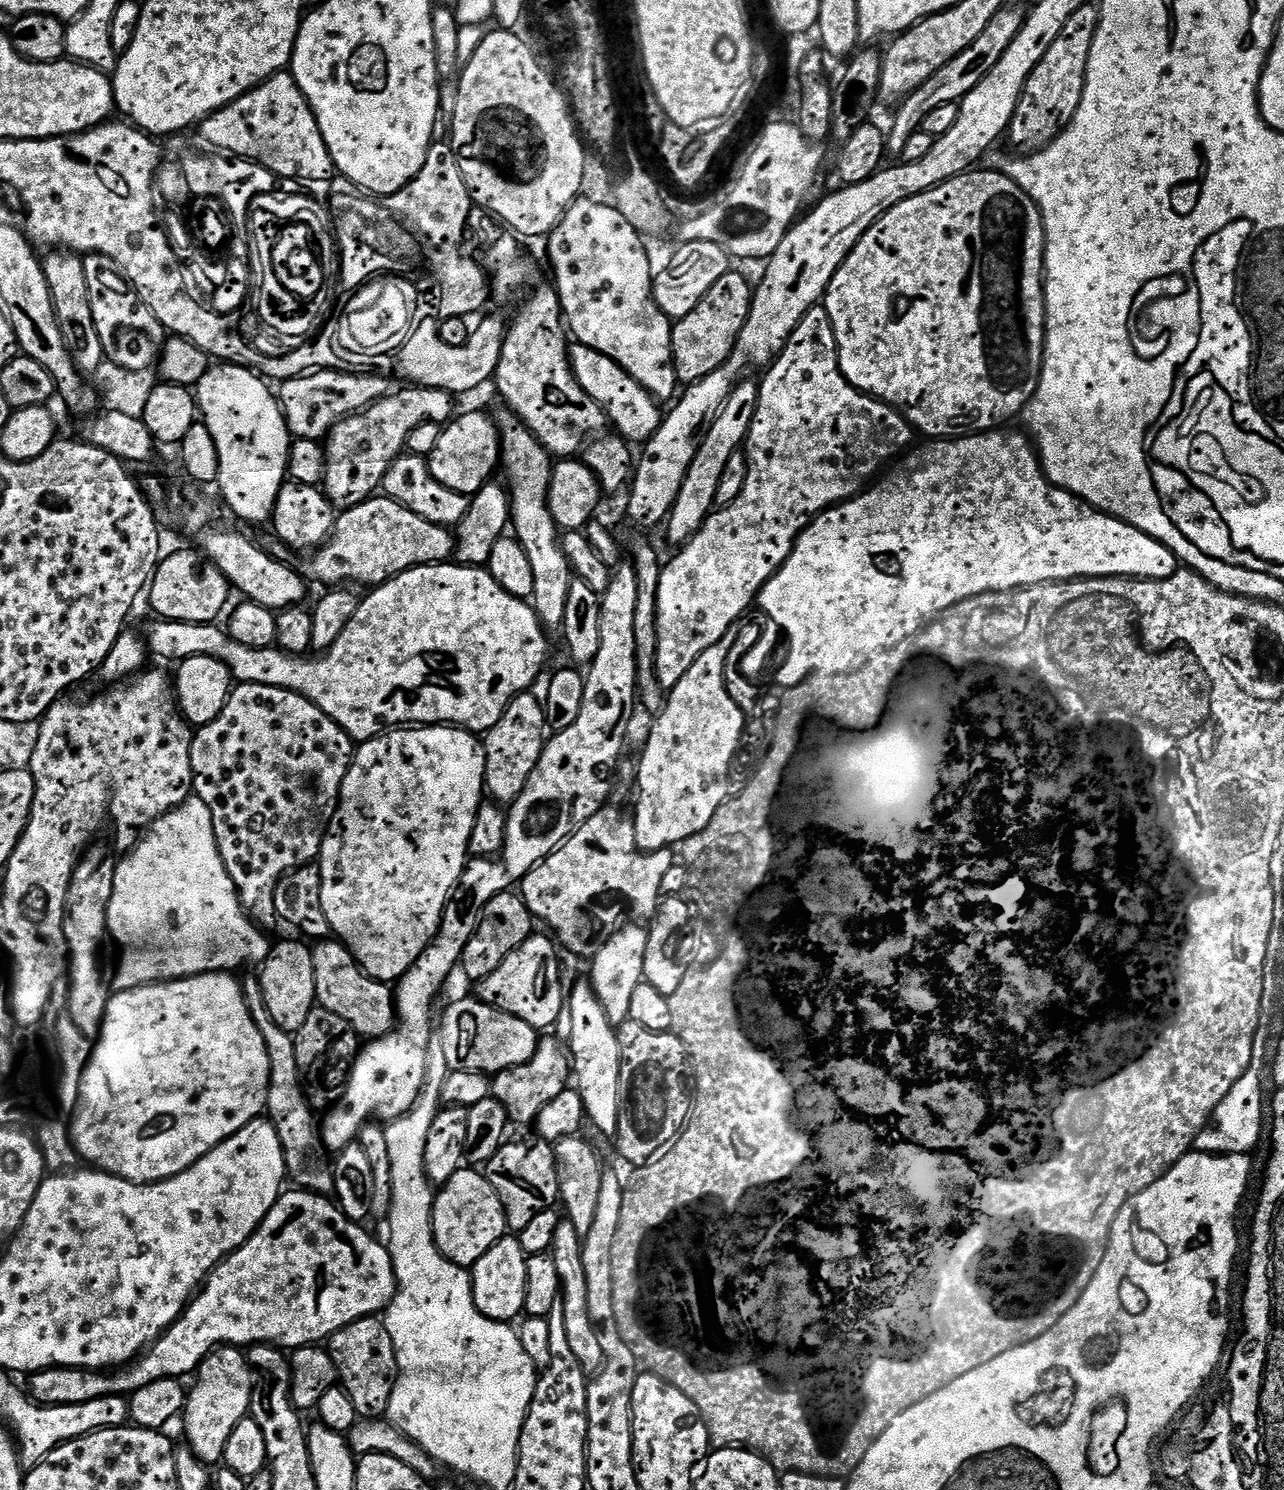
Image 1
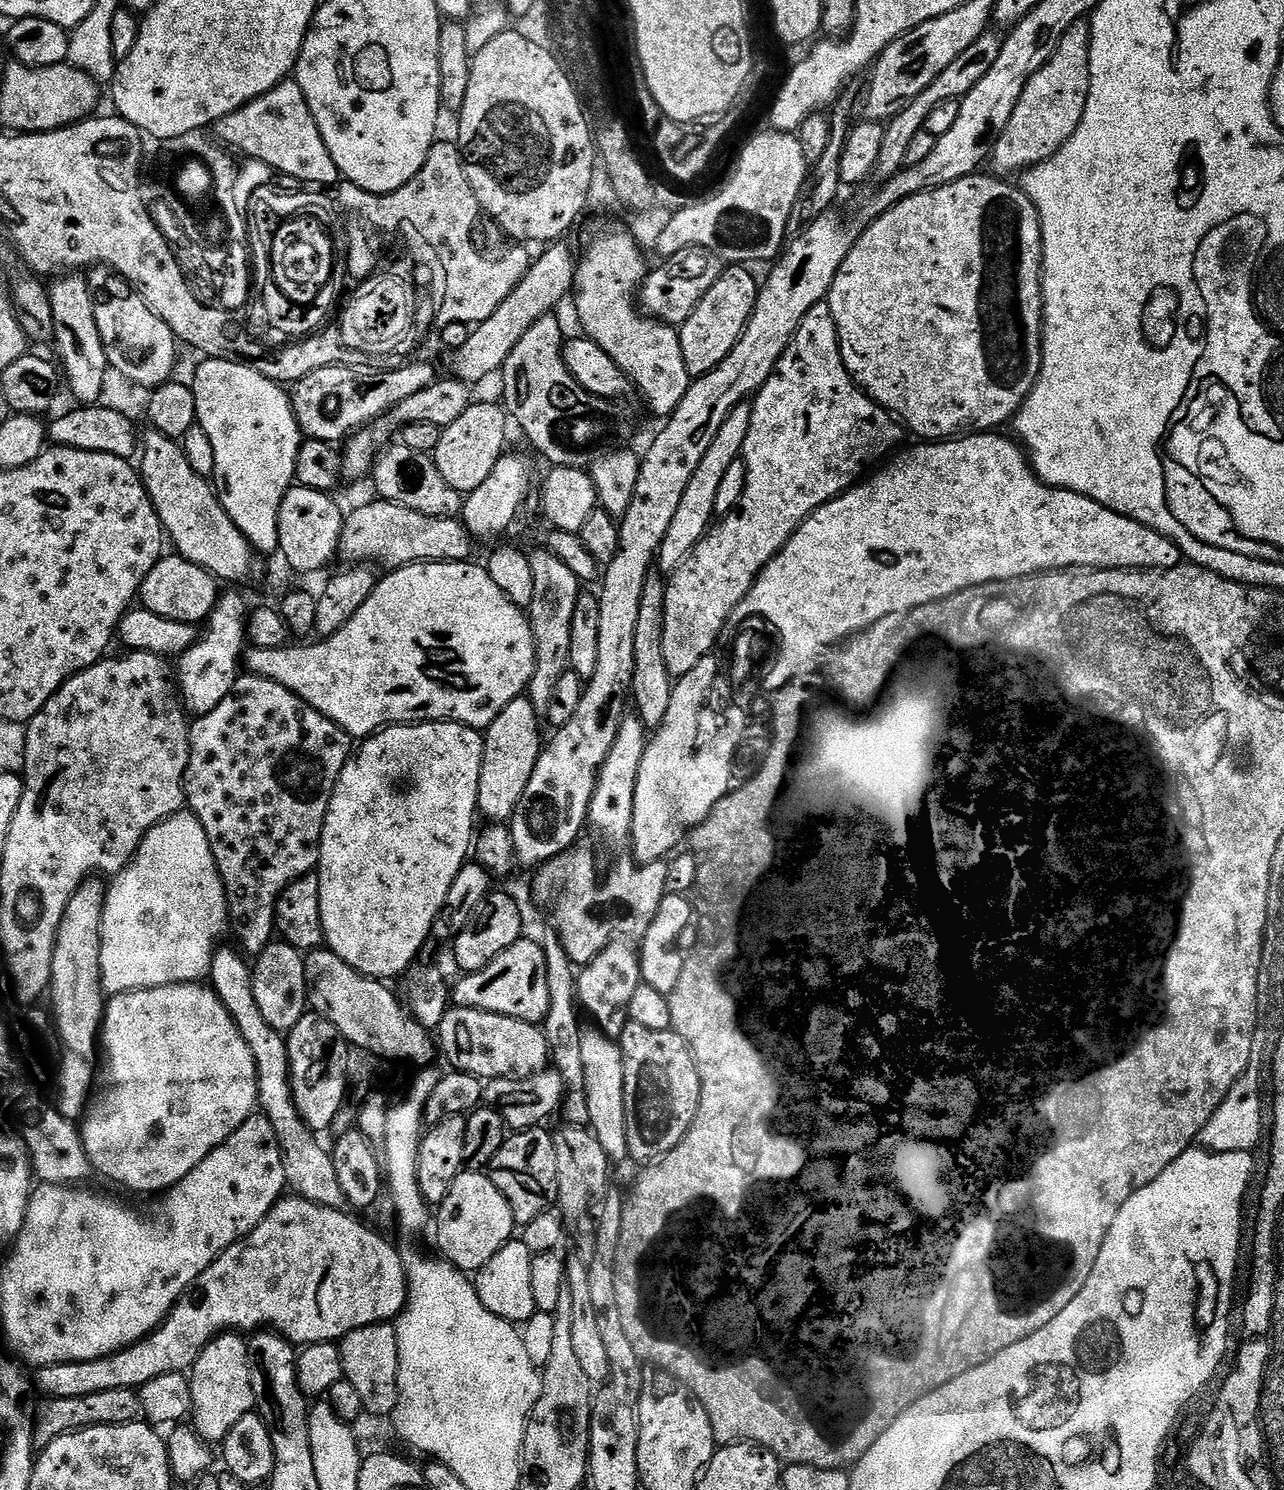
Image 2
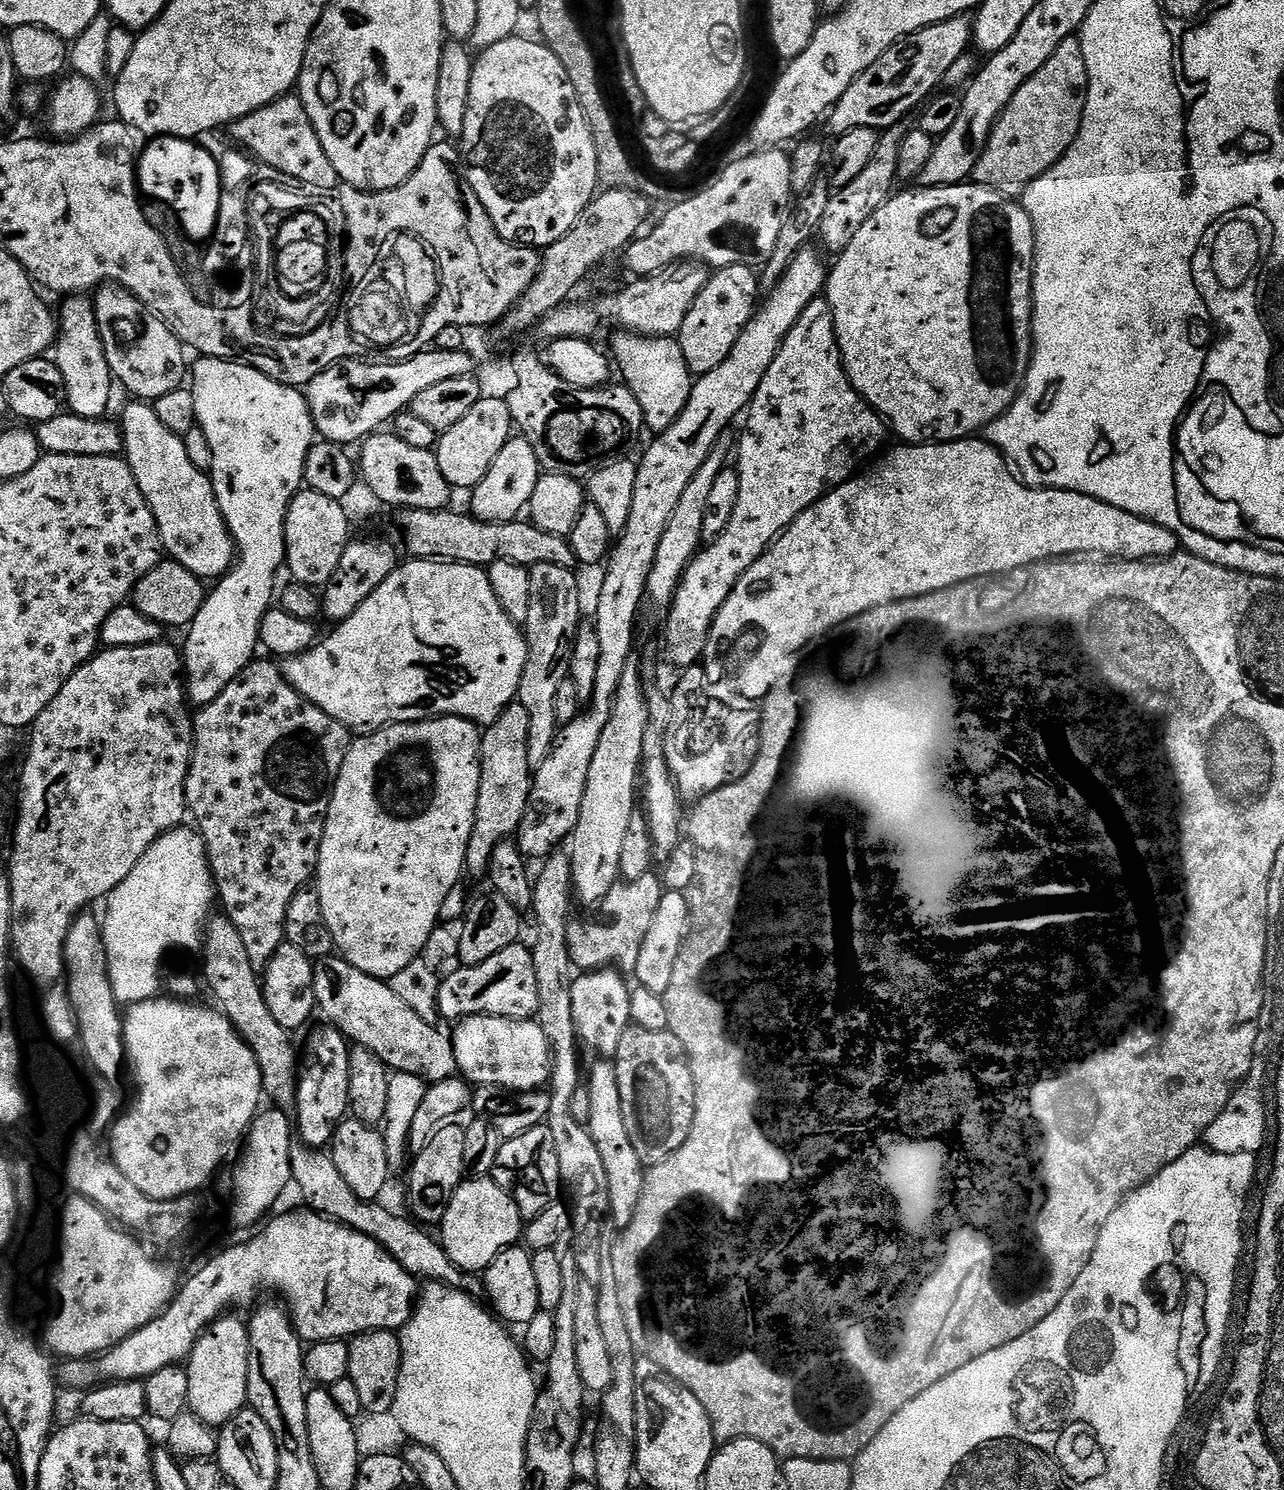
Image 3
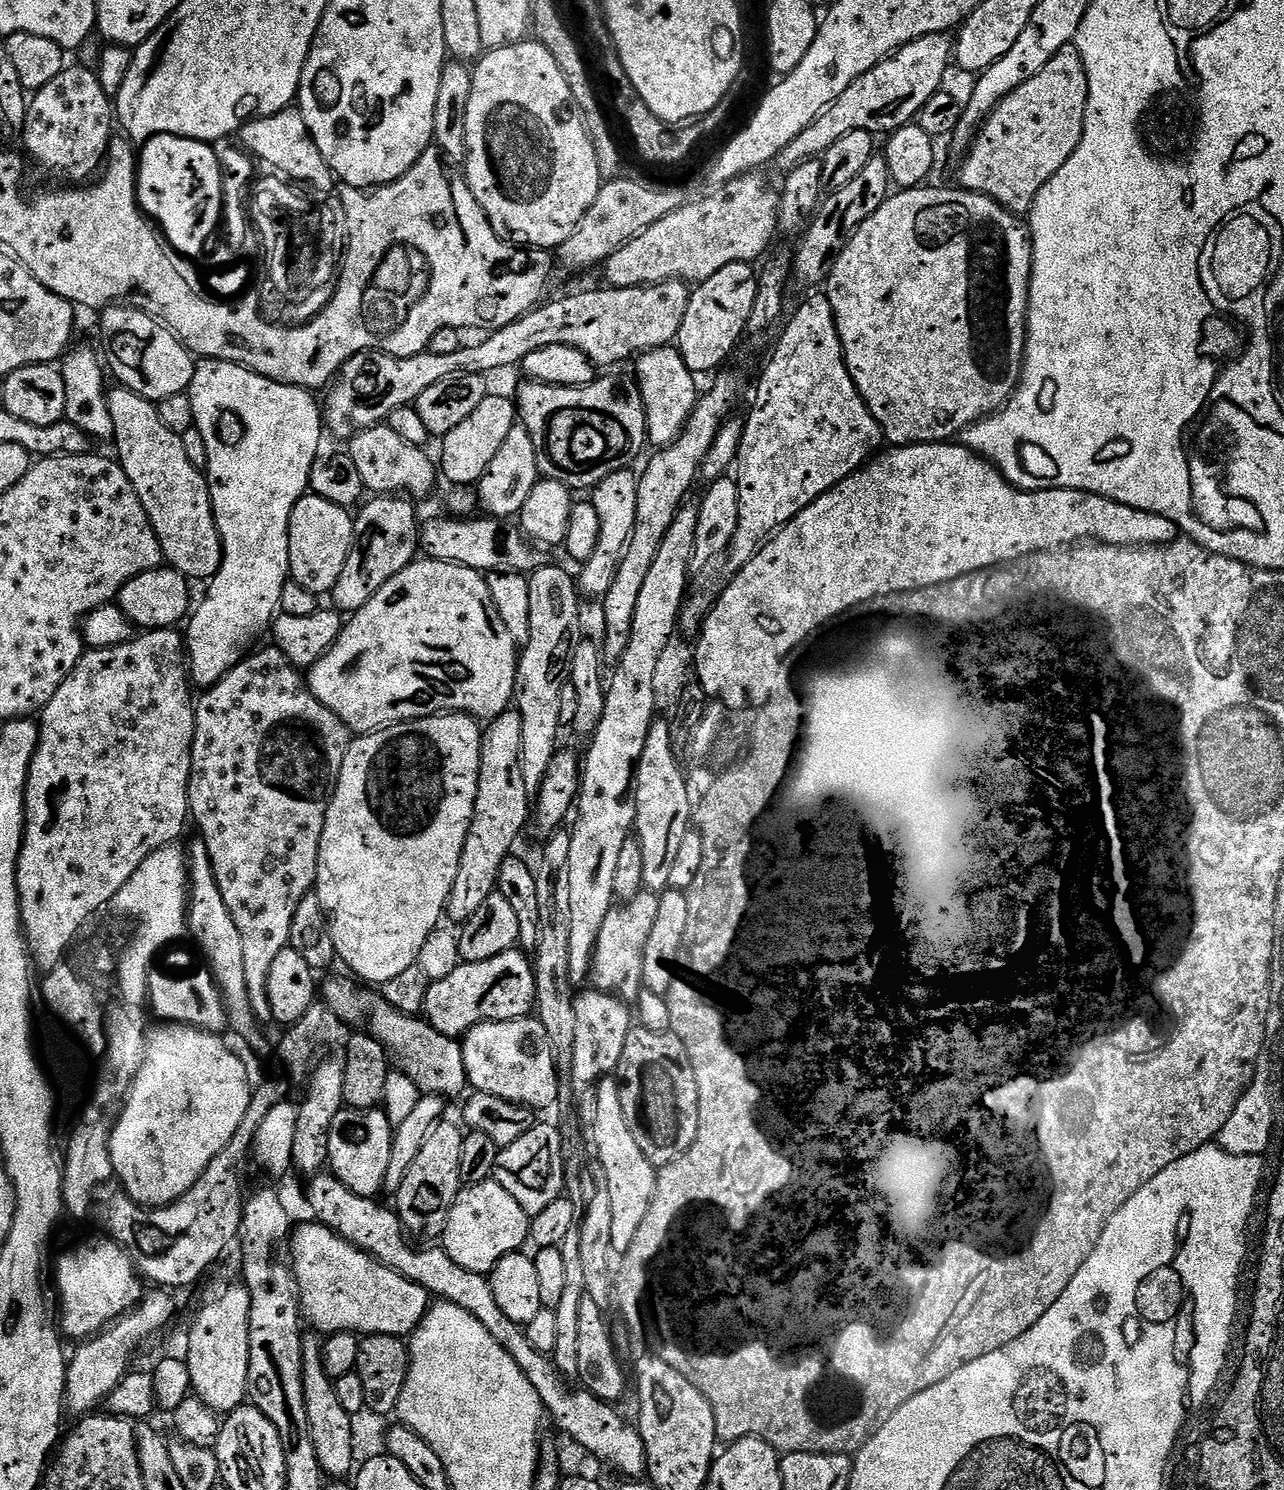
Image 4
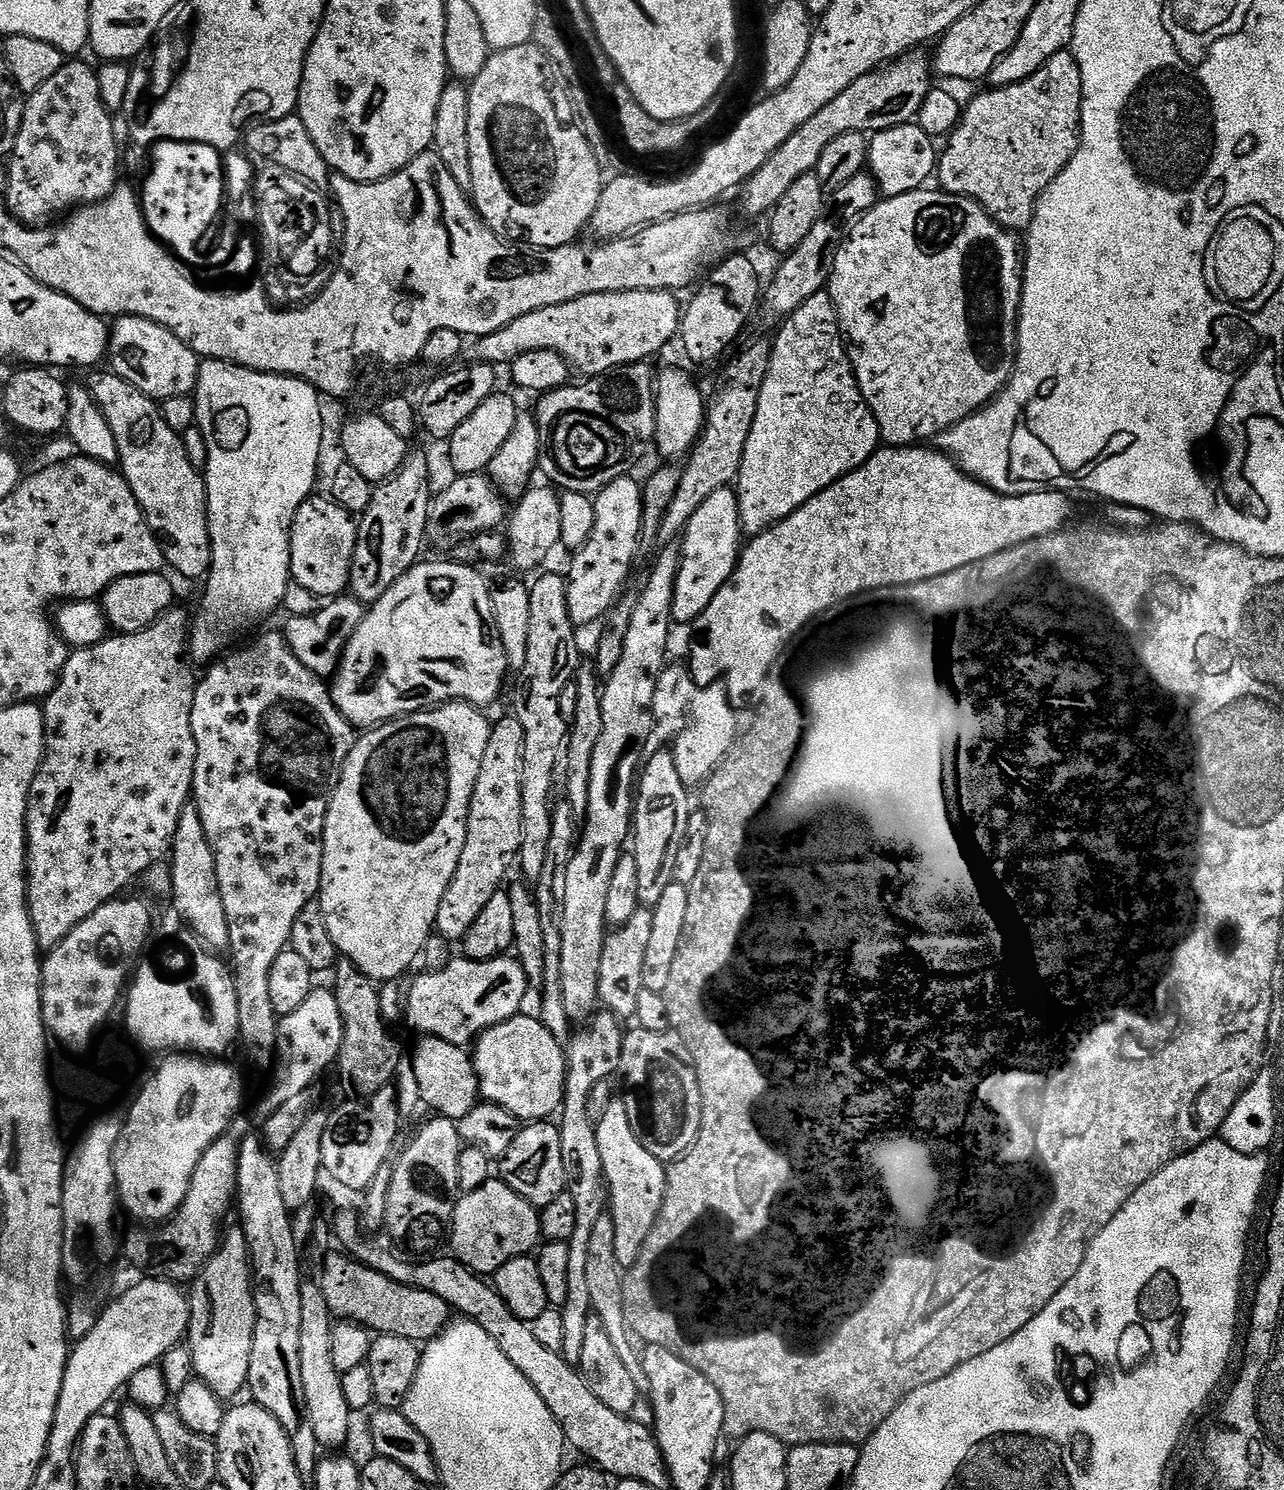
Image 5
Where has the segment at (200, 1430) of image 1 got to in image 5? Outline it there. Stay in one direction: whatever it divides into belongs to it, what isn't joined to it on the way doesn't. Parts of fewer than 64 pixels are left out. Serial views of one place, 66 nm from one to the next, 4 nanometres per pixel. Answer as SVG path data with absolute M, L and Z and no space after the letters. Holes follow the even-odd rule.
M236 1226L223 1233L219 1248L201 1268L191 1288L192 1313L188 1319L186 1347L194 1358L195 1379L206 1382L221 1400L231 1401L231 1396L245 1391L248 1382L256 1325L252 1265L248 1259L248 1240L244 1237L243 1227Z

